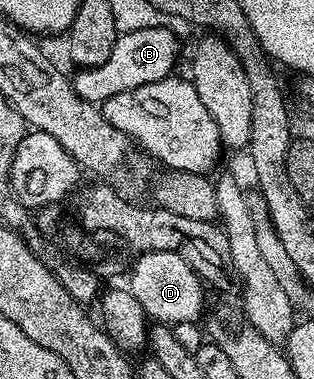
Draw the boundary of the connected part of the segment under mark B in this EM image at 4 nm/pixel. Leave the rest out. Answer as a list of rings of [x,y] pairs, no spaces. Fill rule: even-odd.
[[[163,26],[121,33],[112,46],[112,54],[103,65],[83,68],[73,73],[72,83],[76,94],[89,104],[101,106],[112,94],[124,94],[128,90],[160,82],[171,75],[178,64],[178,36],[172,29],[173,27]]]

